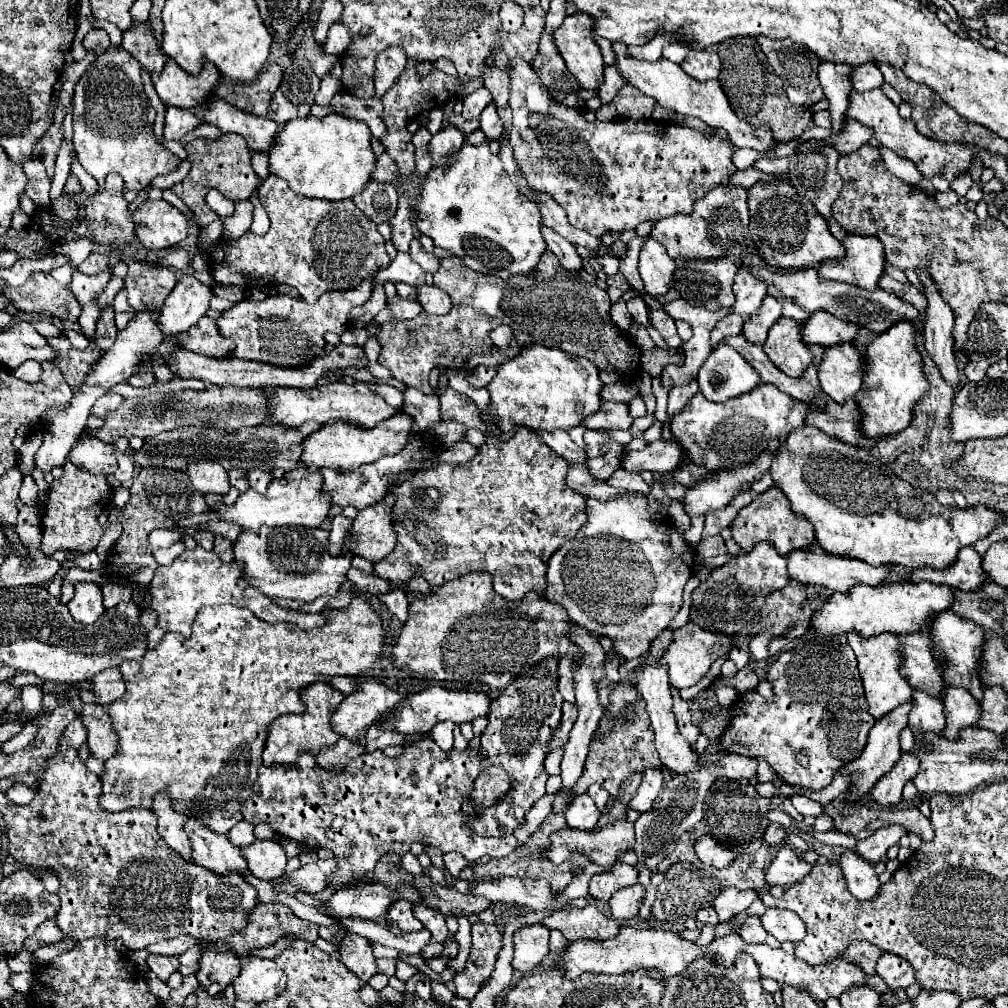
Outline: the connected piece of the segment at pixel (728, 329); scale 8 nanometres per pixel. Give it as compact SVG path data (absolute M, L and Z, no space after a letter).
M738 314L727 315L714 330L712 330L712 346L718 346L726 336L738 336L741 333L744 320Z

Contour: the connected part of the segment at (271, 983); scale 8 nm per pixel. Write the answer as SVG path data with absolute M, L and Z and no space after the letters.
M242 958L242 970L232 982L238 1000L266 1002L276 998L286 986L286 974L276 966L274 960L264 958Z

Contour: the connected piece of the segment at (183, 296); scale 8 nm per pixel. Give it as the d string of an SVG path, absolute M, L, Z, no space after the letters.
M184 274L166 298L158 326L166 336L174 336L192 328L210 308L212 288L198 282L192 274Z

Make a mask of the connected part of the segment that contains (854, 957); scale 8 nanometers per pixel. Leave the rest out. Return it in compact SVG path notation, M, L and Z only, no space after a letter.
M852 942L842 956L844 956L844 960L854 962L868 976L872 976L874 974L874 966L876 966L876 958L880 958L880 948L872 946L870 942Z

